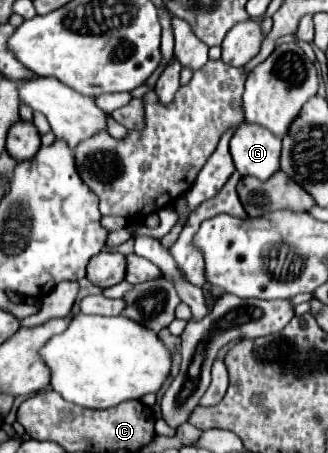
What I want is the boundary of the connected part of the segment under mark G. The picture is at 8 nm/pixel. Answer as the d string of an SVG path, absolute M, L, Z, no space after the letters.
M241 124L231 138L231 156L241 176L269 180L279 170L281 138L259 128L257 124Z

